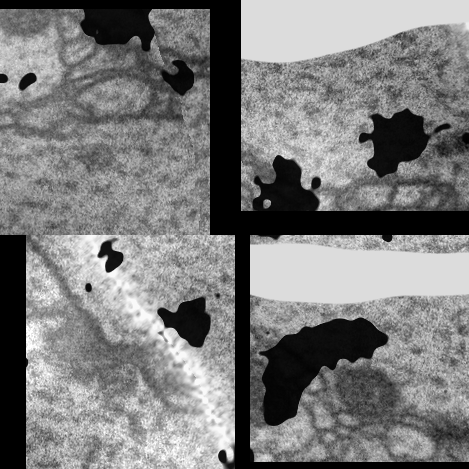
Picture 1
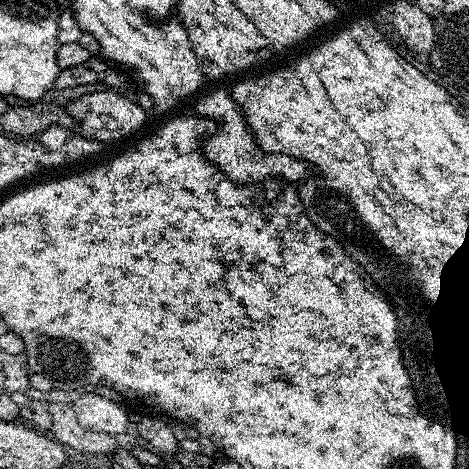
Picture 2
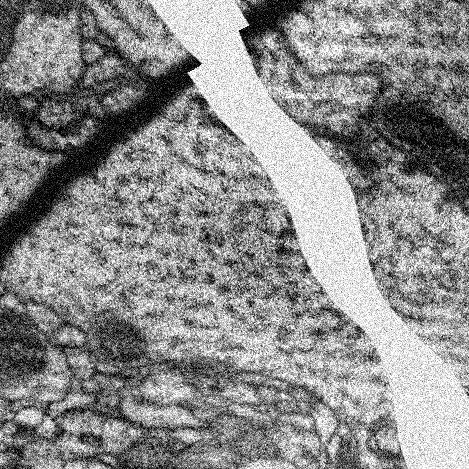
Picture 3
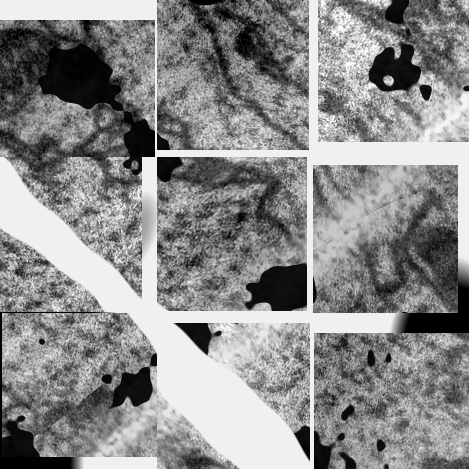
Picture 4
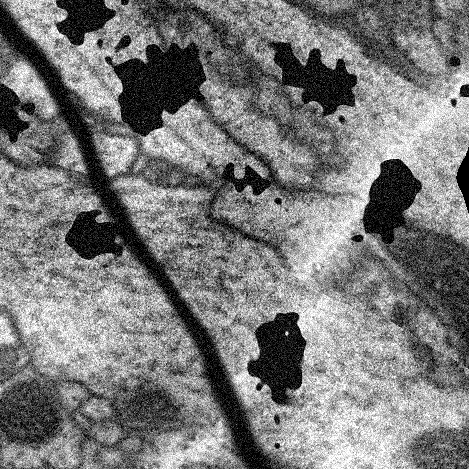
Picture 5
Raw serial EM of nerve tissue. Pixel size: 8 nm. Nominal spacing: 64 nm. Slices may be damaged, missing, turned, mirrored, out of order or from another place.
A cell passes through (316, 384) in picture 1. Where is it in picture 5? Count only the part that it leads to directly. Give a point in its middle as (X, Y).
(97, 410)

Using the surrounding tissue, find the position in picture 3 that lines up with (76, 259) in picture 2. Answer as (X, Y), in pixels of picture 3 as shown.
(119, 240)

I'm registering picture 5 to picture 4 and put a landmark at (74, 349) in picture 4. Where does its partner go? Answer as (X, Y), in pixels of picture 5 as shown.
(145, 331)

